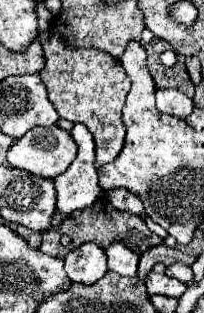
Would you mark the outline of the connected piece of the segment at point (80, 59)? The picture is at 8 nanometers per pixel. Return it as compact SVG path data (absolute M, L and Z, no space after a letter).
M45 31L39 35L39 39L47 57L47 65L39 75L43 85L47 87L49 101L53 103L61 119L83 123L93 133L97 145L97 167L111 163L119 155L125 139L122 107L131 88L125 69L109 53L69 47L57 31Z

